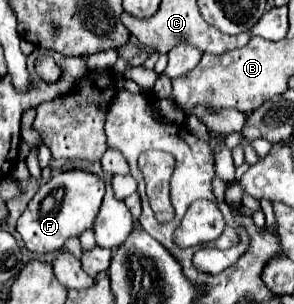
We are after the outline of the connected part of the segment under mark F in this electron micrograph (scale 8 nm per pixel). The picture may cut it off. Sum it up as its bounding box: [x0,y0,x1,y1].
[16,170,106,254]

